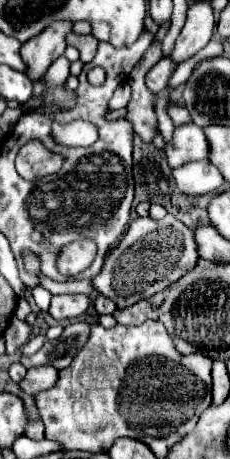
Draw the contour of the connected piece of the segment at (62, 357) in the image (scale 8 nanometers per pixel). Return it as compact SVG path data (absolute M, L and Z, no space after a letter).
M87 322L69 324L65 326L61 338L47 340L39 352L35 352L33 356L23 356L21 364L25 368L39 366L39 364L51 364L61 370L67 364L71 364L79 348L85 346L85 342L89 340L89 332L91 332L91 326Z

